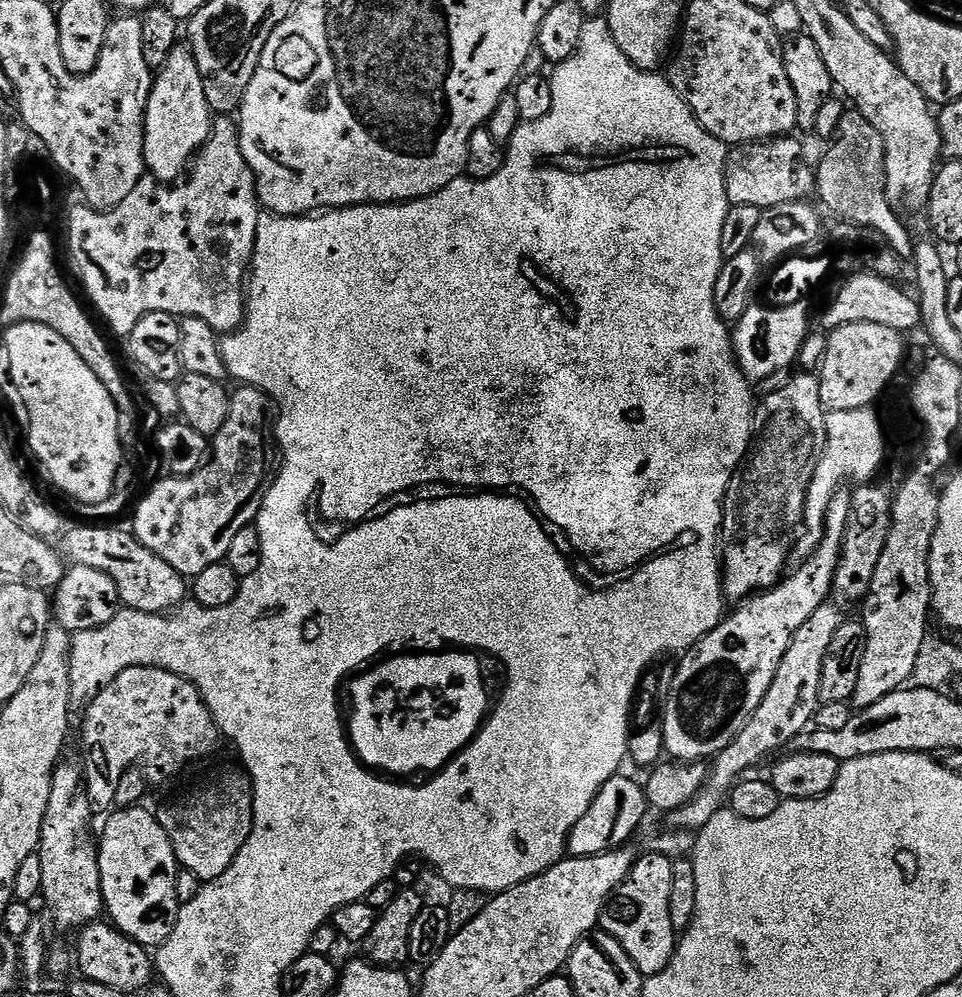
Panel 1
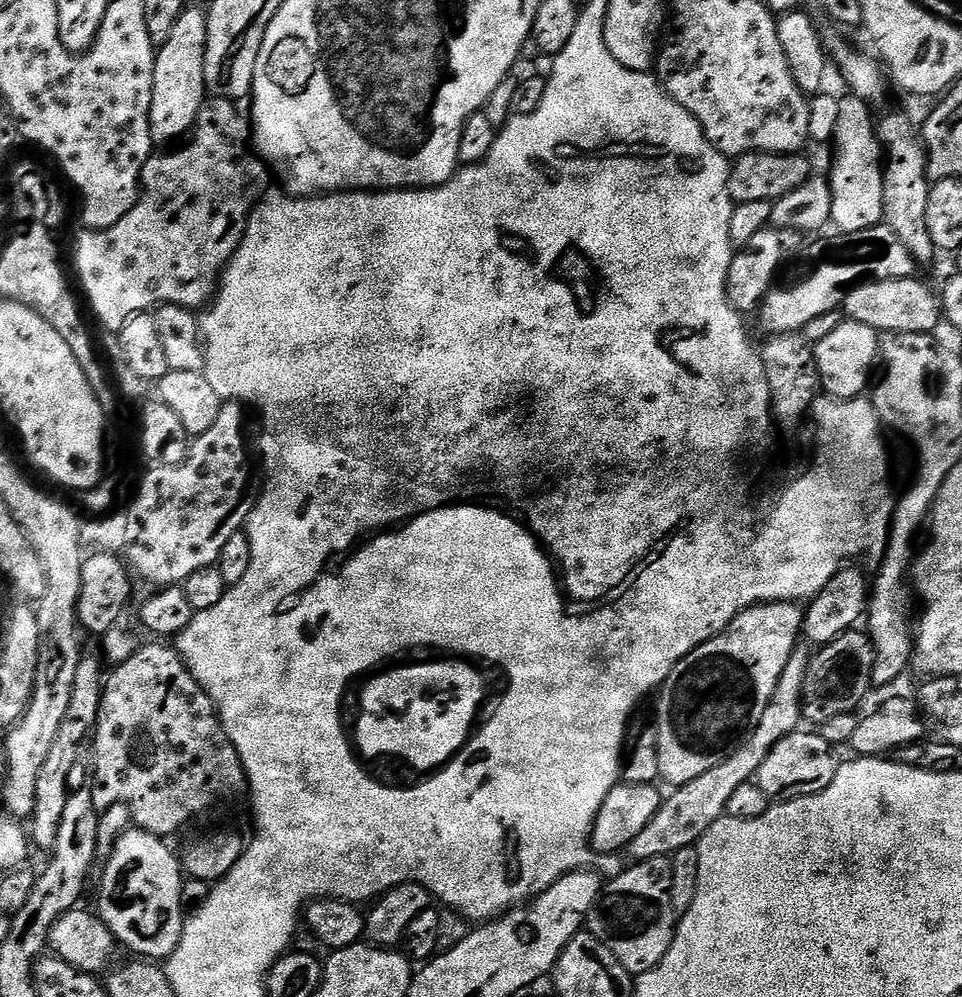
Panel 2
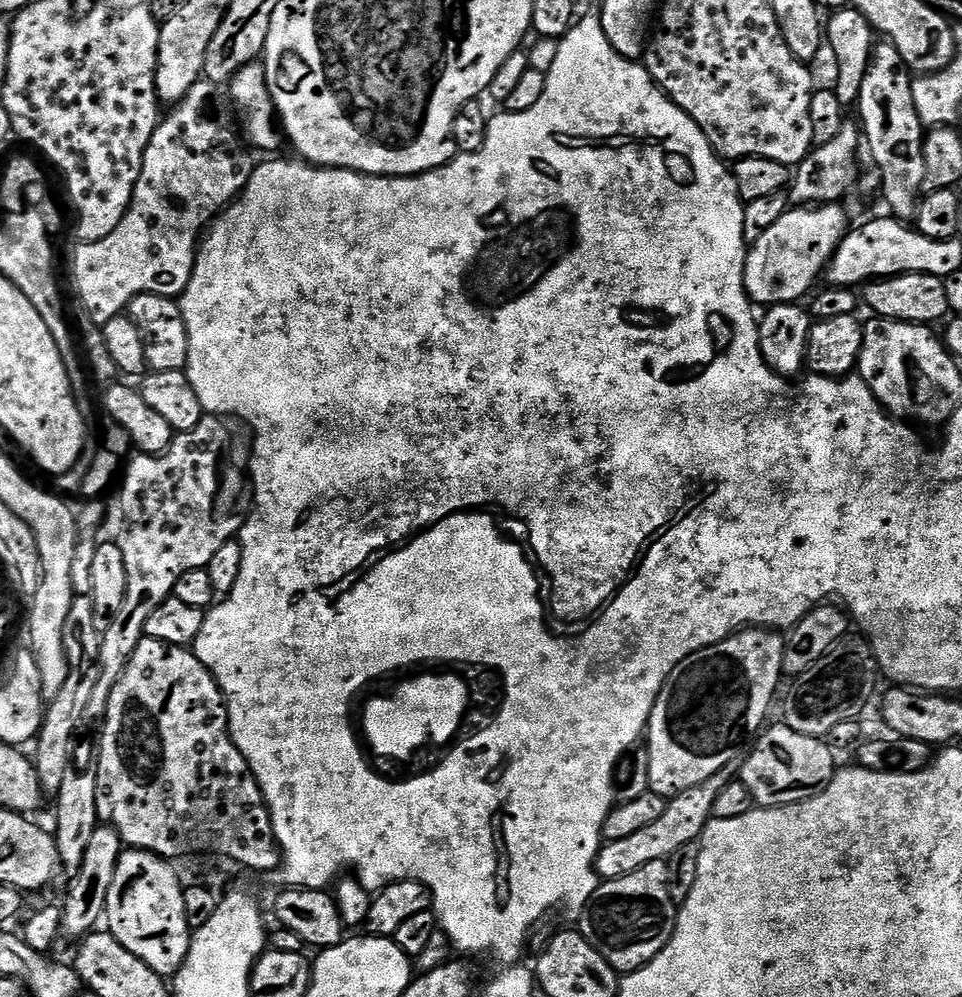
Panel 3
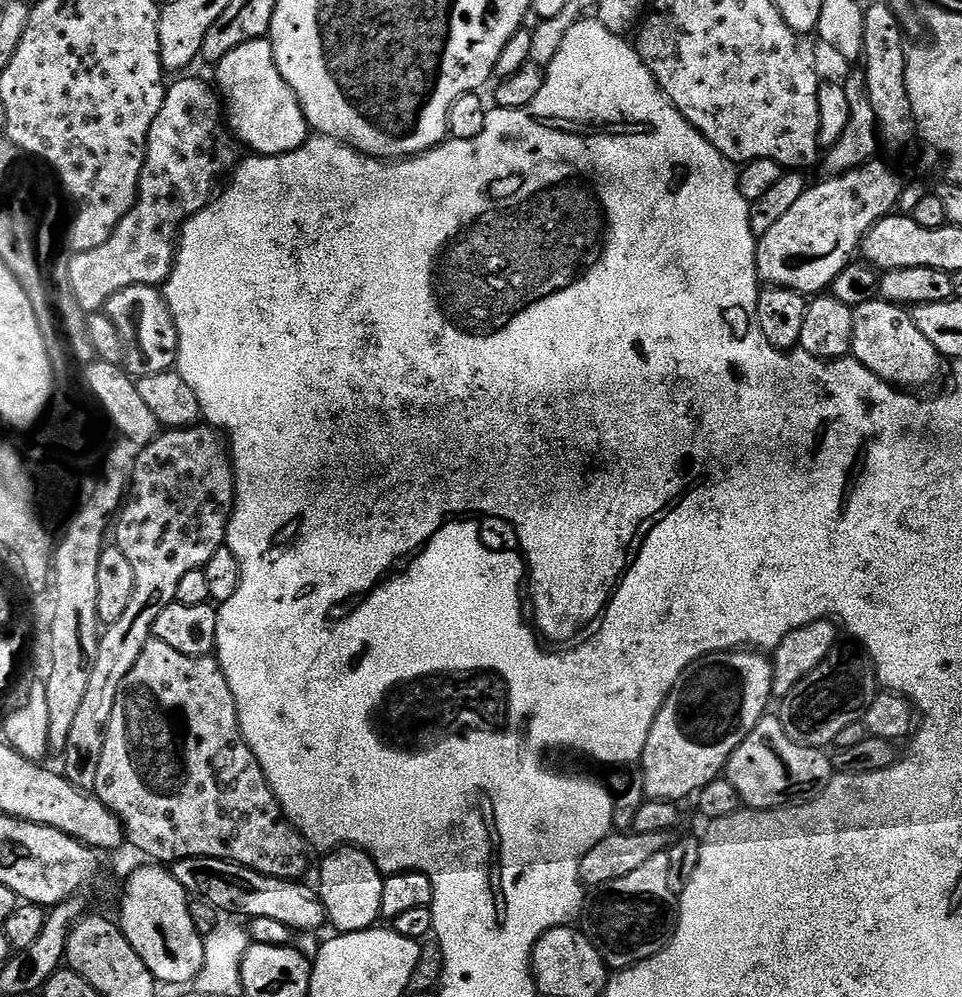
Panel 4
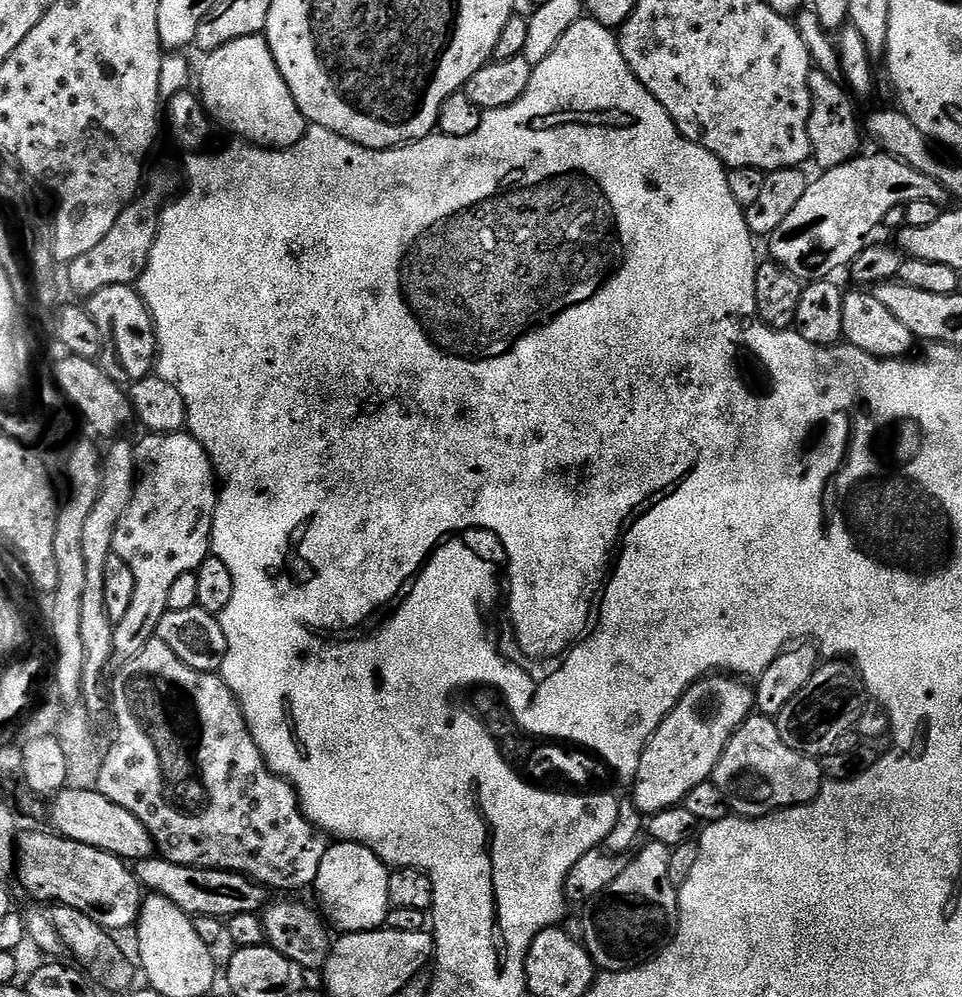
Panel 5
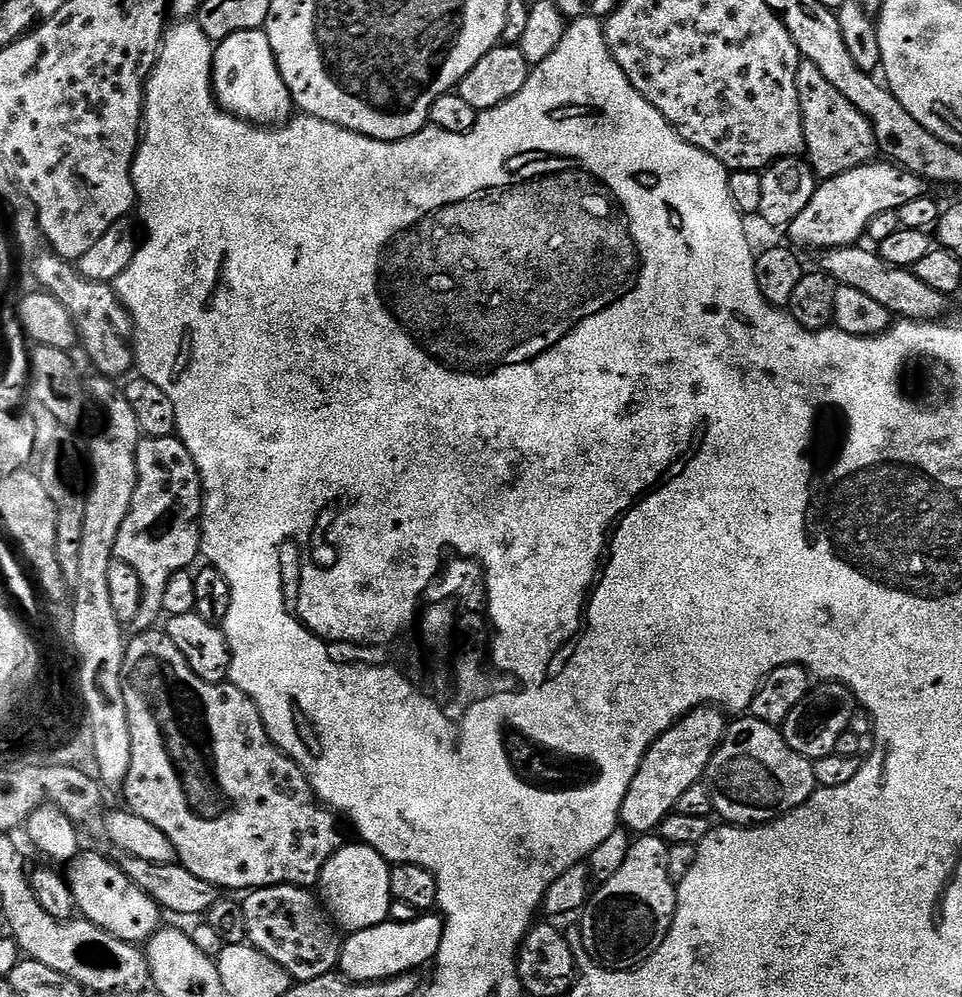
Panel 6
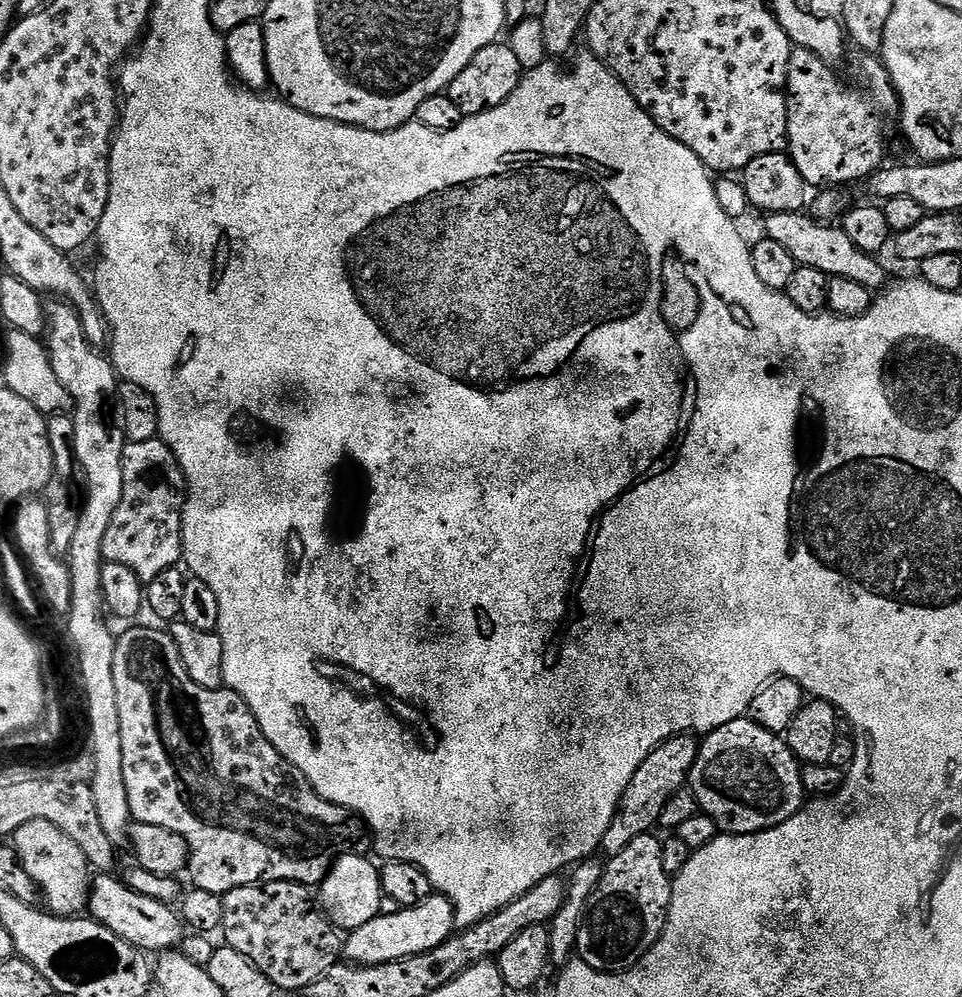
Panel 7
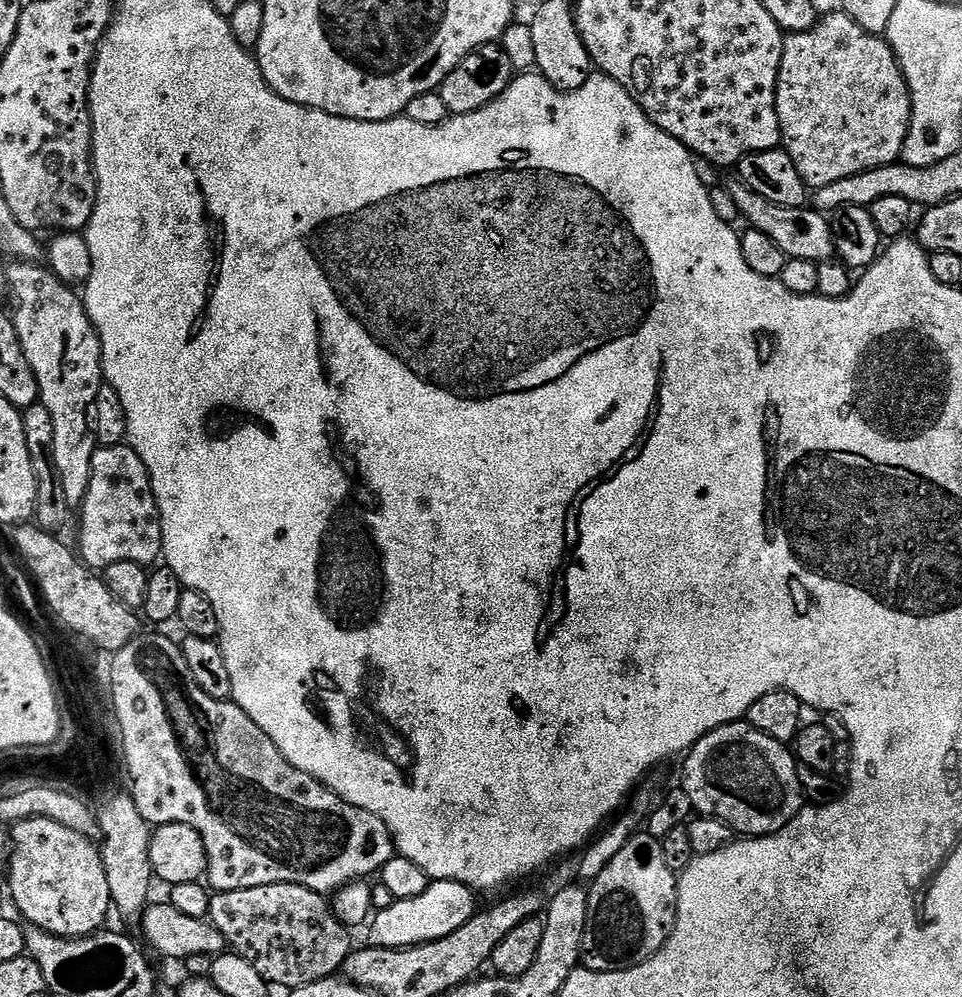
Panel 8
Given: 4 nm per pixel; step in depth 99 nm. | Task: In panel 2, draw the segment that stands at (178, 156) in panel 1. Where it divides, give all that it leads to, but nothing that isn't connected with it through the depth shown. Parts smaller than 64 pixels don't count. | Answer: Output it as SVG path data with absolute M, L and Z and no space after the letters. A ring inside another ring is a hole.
M185 7L170 39L158 49L154 66L154 90L150 102L150 130L157 145L168 144L179 136L187 137L196 127L198 114L206 99L206 26L208 18L203 7Z

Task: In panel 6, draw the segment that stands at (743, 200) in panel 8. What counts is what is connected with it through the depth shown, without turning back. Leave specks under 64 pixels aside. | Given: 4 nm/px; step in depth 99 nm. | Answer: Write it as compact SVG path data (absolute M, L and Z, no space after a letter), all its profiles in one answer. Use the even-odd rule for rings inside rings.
M849 246L847 248L830 248L819 253L819 271L832 277L837 285L845 284L854 286L854 290L862 290L862 294L870 294L874 302L882 302L886 310L893 317L905 320L931 320L939 321L944 312L946 297L938 294L938 290L930 290L926 282L918 282L918 278L911 270L890 266L880 257L879 251L861 246Z

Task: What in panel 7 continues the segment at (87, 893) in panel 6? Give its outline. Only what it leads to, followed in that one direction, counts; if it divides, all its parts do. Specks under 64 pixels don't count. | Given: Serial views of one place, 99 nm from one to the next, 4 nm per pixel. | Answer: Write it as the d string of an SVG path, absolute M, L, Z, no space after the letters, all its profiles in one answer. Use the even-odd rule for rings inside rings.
M100 874L93 879L90 889L90 916L99 924L114 930L118 938L148 954L164 954L169 950L179 949L186 937L186 924L175 907L154 898L146 898L146 894L138 894L123 879L115 880L112 874Z

